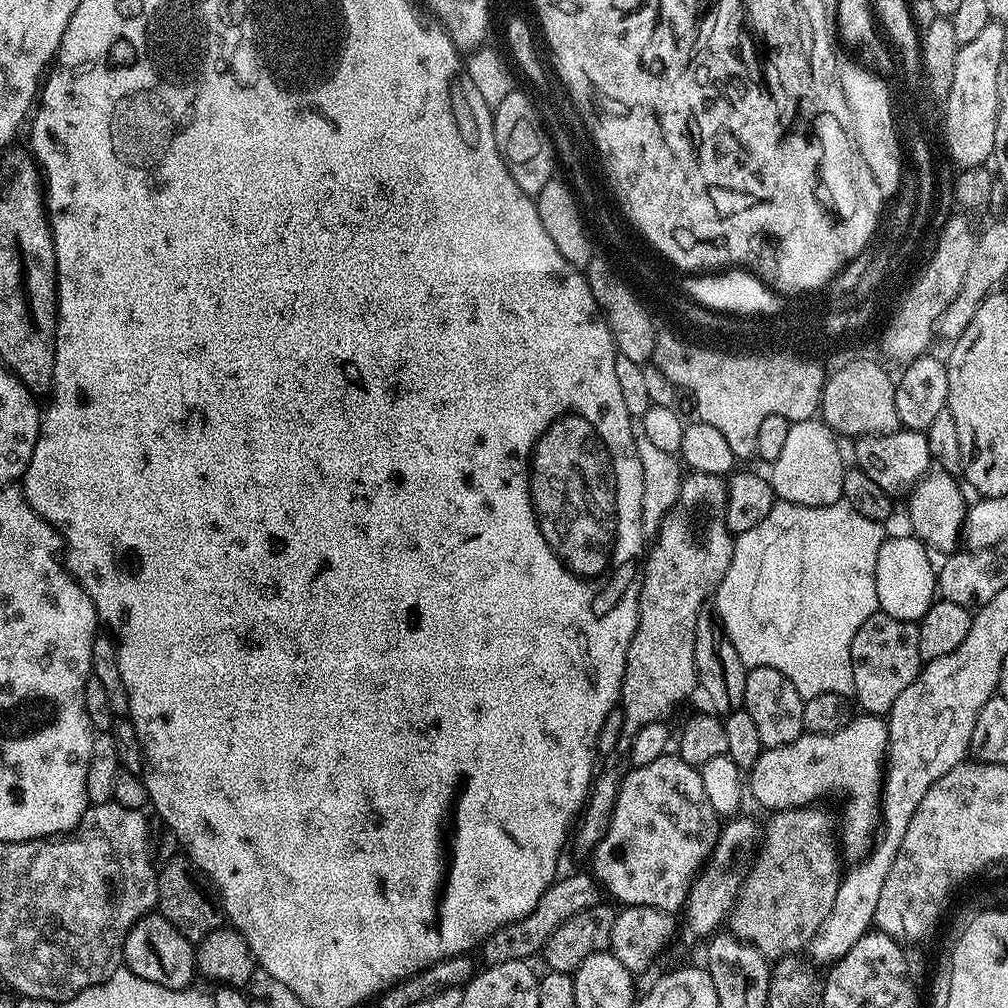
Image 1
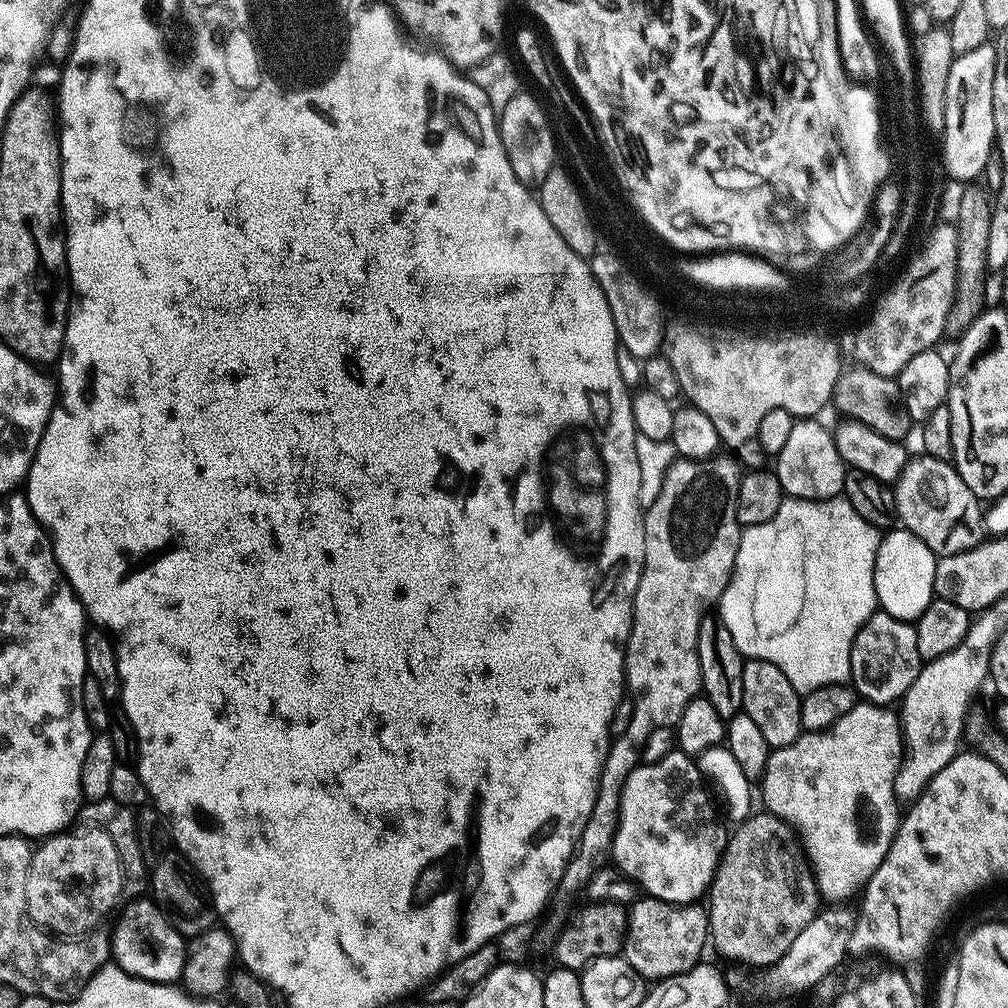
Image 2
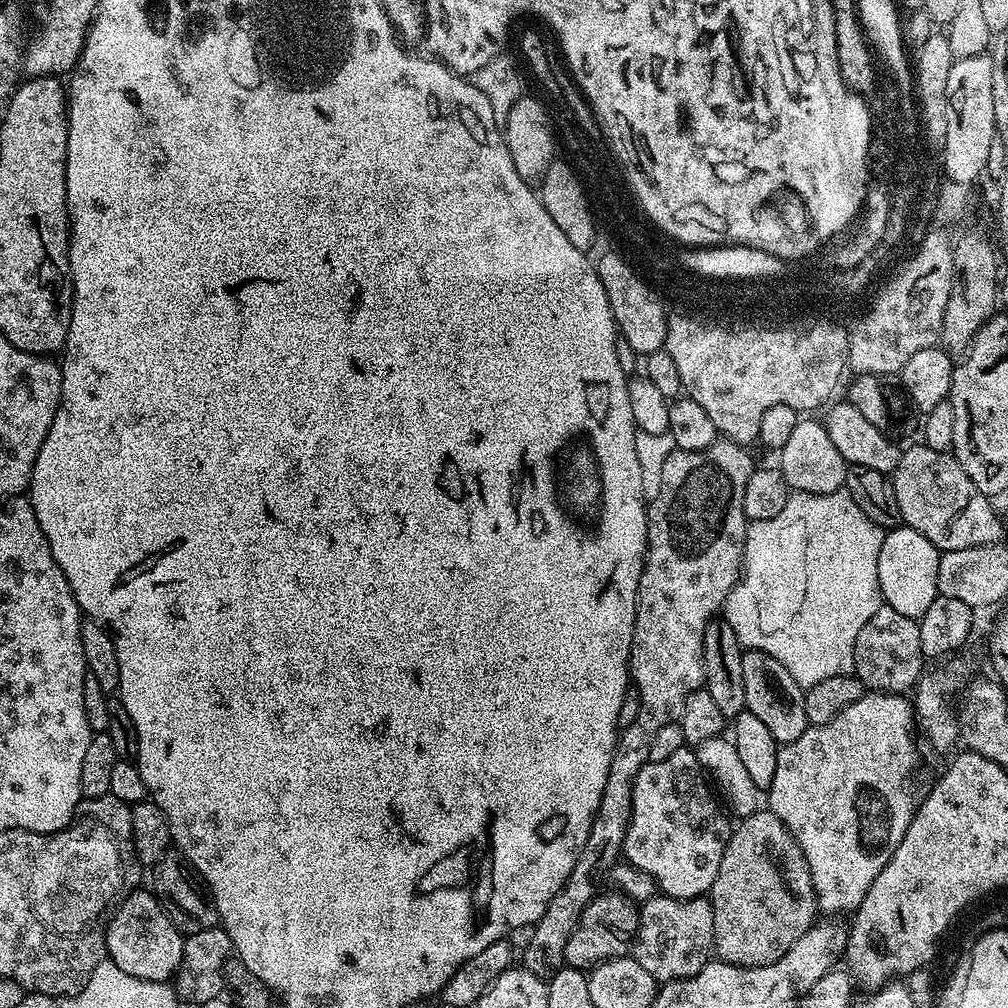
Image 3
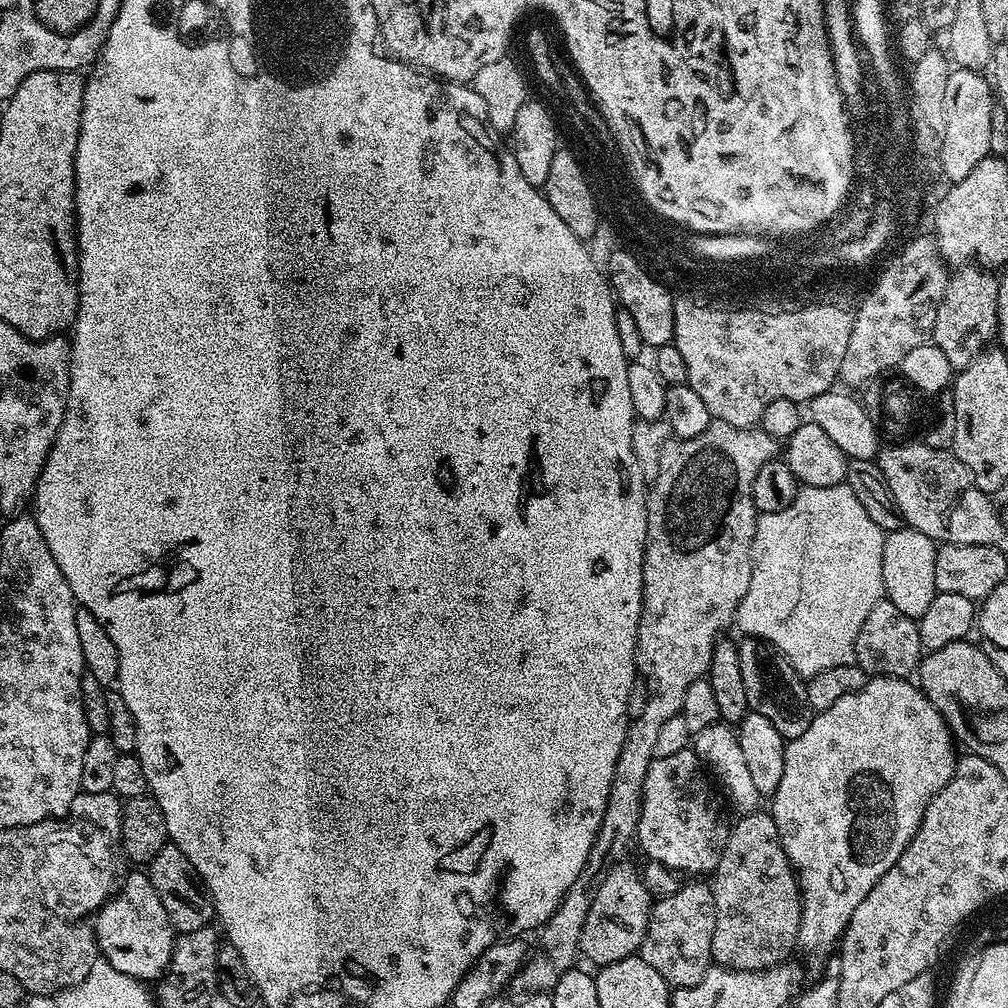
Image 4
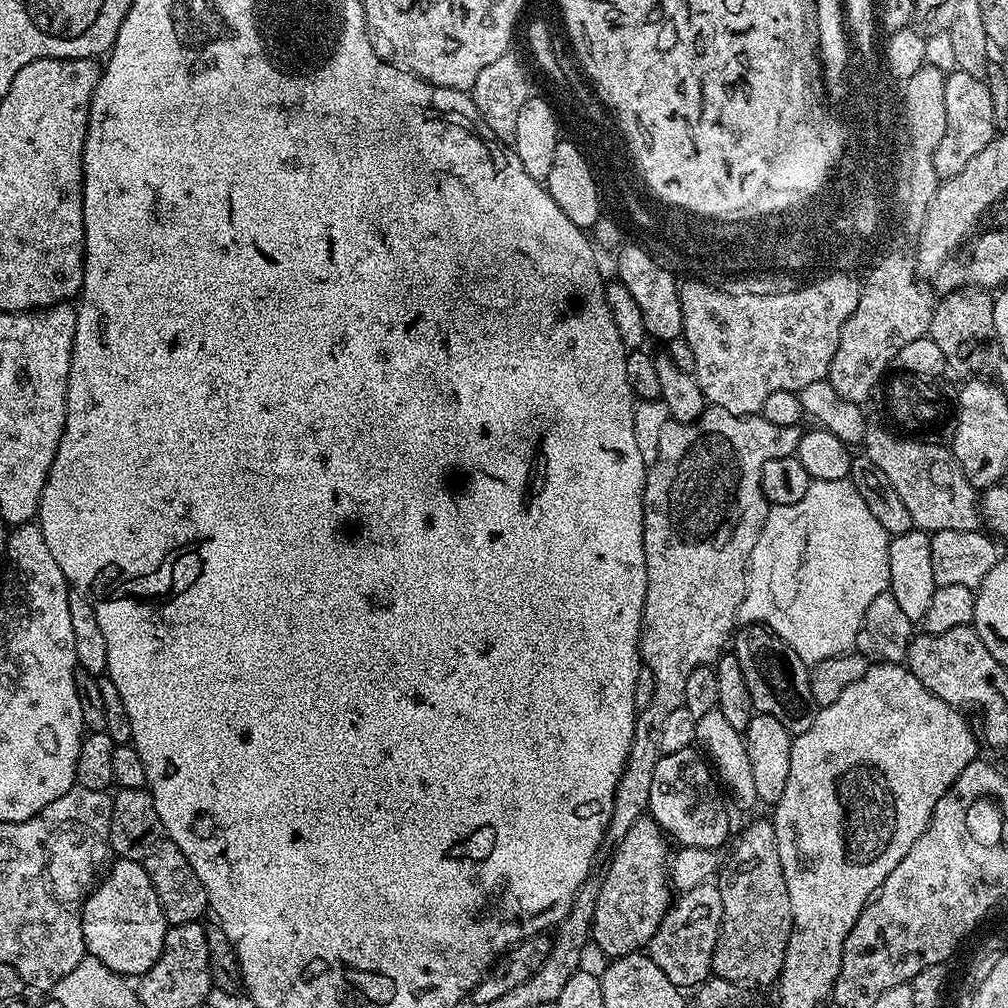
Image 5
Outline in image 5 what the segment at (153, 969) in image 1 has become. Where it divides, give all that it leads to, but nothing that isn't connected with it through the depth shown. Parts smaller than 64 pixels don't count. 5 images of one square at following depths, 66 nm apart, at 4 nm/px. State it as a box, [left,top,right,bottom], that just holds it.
[82,859,169,978]

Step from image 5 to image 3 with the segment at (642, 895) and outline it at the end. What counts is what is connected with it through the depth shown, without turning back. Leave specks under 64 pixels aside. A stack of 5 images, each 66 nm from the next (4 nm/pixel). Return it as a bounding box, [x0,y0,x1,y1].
[564,890,640,970]

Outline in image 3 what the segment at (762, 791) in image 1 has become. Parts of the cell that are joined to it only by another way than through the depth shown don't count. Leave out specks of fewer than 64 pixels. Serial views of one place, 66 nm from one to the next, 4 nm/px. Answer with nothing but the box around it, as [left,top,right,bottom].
[766,692,918,913]

